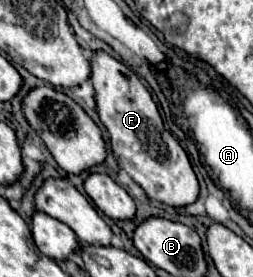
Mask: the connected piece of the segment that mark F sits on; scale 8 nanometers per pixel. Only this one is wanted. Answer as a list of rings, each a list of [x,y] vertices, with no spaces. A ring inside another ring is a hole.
[[[102,49],[92,51],[90,67],[90,83],[94,87],[96,111],[110,135],[110,147],[118,165],[146,191],[150,199],[172,207],[194,203],[200,187],[188,155],[180,147],[180,143],[164,129],[158,107],[152,101],[148,89],[136,77],[136,73]]]

